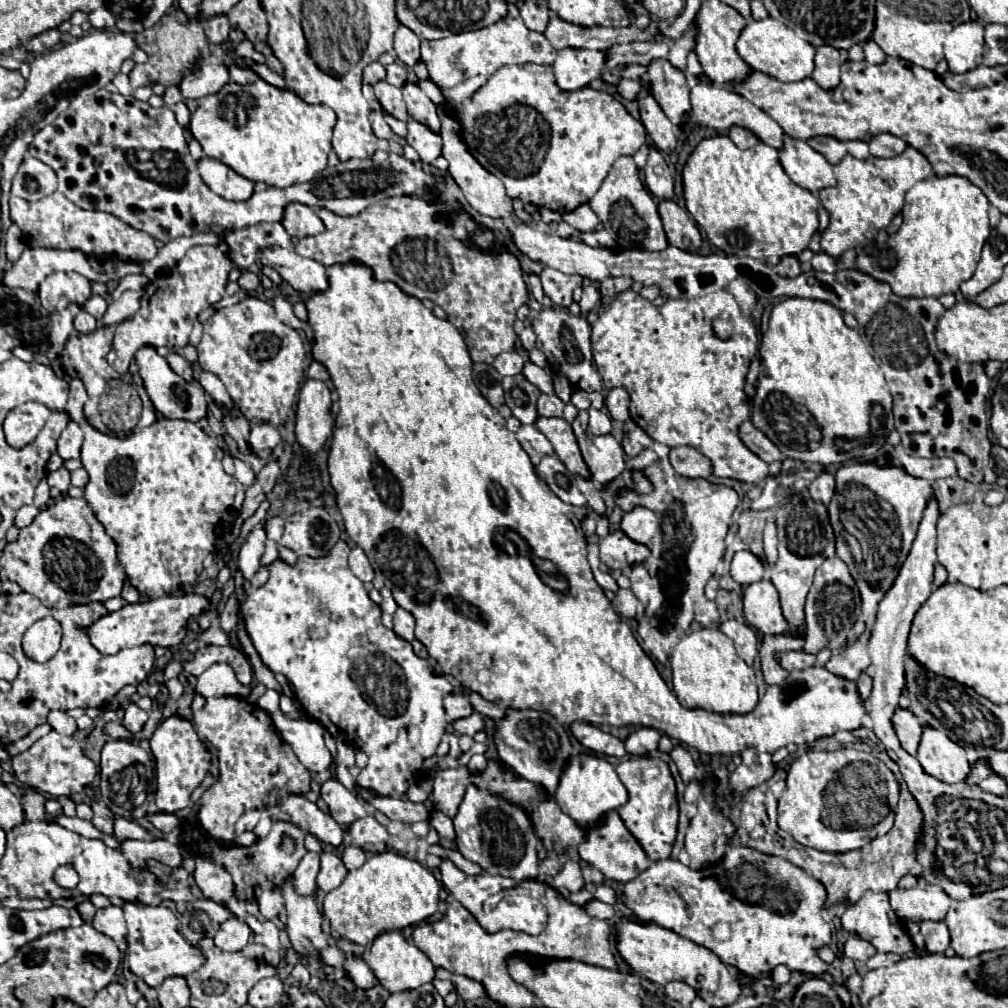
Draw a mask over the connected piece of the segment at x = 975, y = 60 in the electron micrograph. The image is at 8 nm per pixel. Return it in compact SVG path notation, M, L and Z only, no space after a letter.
M968 21L952 29L944 43L944 61L952 73L968 73L982 63L984 27Z

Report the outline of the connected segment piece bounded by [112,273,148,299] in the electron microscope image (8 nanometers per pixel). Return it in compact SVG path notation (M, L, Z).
M132 273L132 275L128 275L128 277L124 277L124 279L118 281L116 289L112 291L112 299L118 299L122 295L122 291L126 291L126 289L130 289L130 291L142 291L146 287L146 283L148 283L148 279L144 275Z

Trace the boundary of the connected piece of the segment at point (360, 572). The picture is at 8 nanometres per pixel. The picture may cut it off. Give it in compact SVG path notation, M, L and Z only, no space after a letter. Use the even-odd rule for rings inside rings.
M354 547L350 557L348 557L348 569L362 581L362 583L370 583L374 577L374 571L368 565L368 559L364 555L364 551L360 547Z

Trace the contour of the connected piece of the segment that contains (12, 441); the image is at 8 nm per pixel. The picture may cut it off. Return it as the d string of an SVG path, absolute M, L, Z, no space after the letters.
M30 401L12 409L4 419L4 437L12 449L22 449L34 441L36 433L42 429L46 417L42 411L44 405Z

